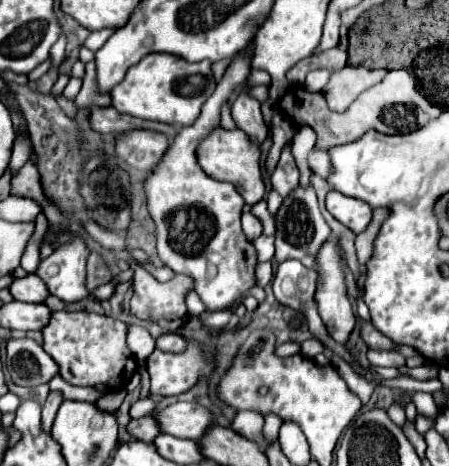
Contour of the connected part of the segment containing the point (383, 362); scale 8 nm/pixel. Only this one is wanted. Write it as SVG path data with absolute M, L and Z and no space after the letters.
M368 350L368 360L374 366L382 366L382 368L402 368L406 366L406 358L398 352L380 352L380 350Z

